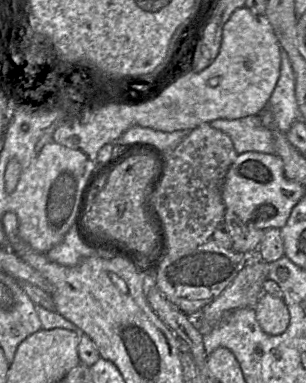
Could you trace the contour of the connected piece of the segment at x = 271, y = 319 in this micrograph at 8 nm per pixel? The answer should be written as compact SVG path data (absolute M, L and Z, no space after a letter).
M263 293L253 308L256 320L267 334L280 335L288 328L290 314L282 298Z

